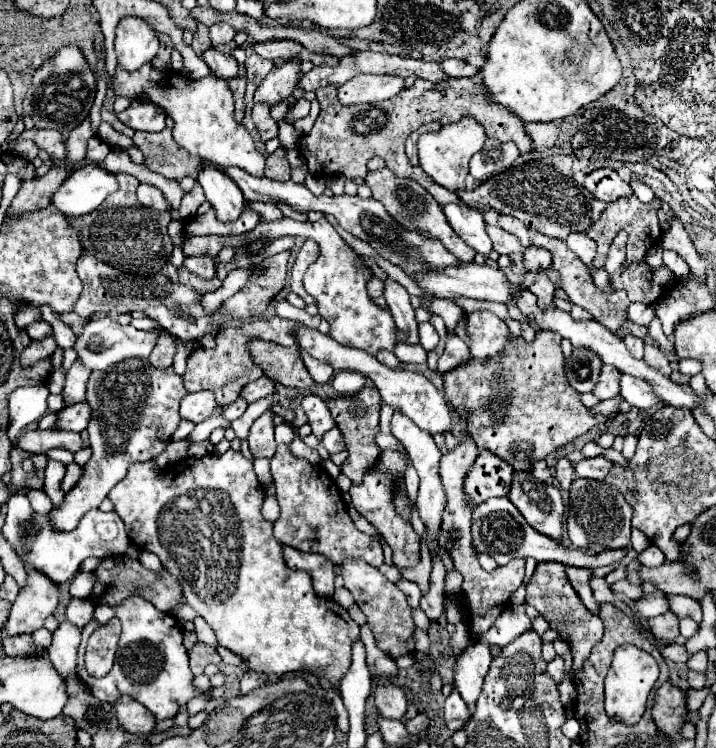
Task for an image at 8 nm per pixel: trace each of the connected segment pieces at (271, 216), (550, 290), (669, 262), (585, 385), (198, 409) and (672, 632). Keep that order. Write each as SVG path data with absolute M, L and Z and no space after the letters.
M250 202L248 204L254 212L258 212L264 220L268 220L268 222L272 222L272 220L276 220L276 218L282 218L282 212L274 206L274 204L262 204L262 202Z
M544 268L536 270L536 274L538 274L538 276L536 276L534 284L530 286L530 290L532 290L534 295L537 295L540 308L548 308L548 306L552 306L552 298L554 298L556 286L554 286L554 282L546 276L546 270L544 270Z
M664 250L664 264L666 264L676 276L680 276L680 278L684 278L684 276L690 274L690 268L688 268L688 264L684 262L684 258L678 256L678 254L672 252L672 250Z
M574 348L572 356L566 360L566 378L574 390L590 392L592 384L596 384L596 376L600 376L600 368L598 356Z
M192 392L180 400L178 412L180 412L180 418L198 424L204 418L212 416L216 410L218 408L216 408L216 400L214 400L212 392Z
M666 612L666 614L660 614L656 618L650 618L648 626L650 626L650 632L660 640L674 642L674 638L680 634L678 632L678 618L672 612Z

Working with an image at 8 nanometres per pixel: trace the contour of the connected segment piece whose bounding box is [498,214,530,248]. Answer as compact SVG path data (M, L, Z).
M500 214L500 216L498 216L498 226L500 226L500 228L504 228L506 232L510 232L510 234L518 236L518 240L522 242L522 246L524 246L524 248L528 248L528 246L530 246L528 228L526 228L520 220L516 220L516 218L512 218L512 216L504 216L504 214Z

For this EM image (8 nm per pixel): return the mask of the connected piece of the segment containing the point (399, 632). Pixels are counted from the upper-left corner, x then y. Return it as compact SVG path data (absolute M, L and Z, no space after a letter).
M346 560L342 566L342 574L344 574L344 586L352 592L356 604L360 606L360 610L366 616L366 622L370 624L374 638L376 638L376 646L388 654L390 658L398 658L404 654L410 654L416 650L416 640L414 640L414 622L412 622L412 610L406 602L406 596L402 590L398 590L396 584L392 584L390 580L386 580L378 568L364 564L362 560Z

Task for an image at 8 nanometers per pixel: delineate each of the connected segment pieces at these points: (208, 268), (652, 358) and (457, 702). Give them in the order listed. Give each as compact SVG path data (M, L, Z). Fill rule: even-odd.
M190 256L190 258L186 258L186 260L184 260L184 268L186 268L188 272L200 276L200 278L206 278L206 280L210 280L210 278L216 276L214 260L212 260L212 258L206 258L206 256L200 256L200 258Z
M646 344L646 354L644 354L644 362L648 364L648 366L652 366L652 368L656 368L662 376L670 376L670 362L668 362L668 358L664 356L664 352L662 350L658 350L656 346L650 346L650 344Z
M452 690L452 694L446 698L446 704L444 704L444 720L450 732L464 728L464 722L468 720L468 716L470 716L470 708L462 700L462 696L456 690Z

